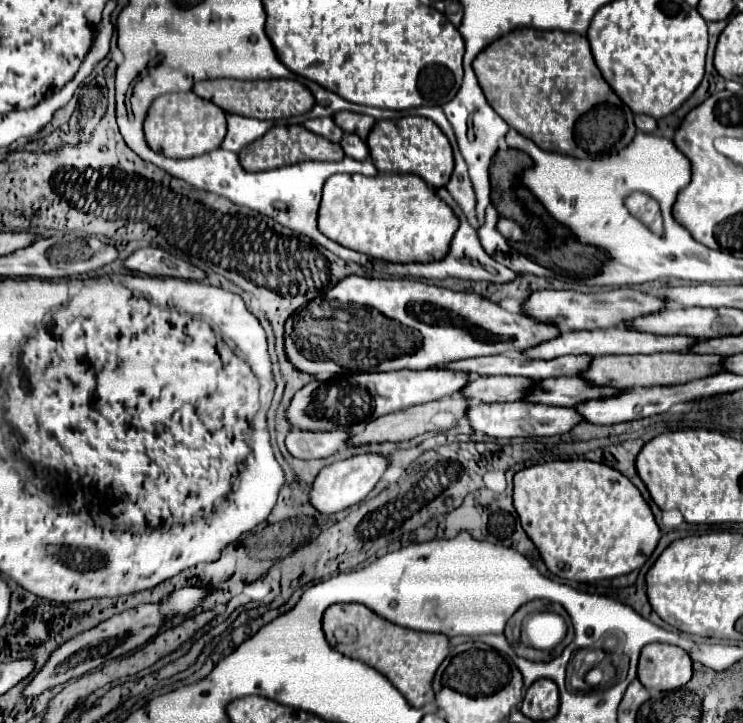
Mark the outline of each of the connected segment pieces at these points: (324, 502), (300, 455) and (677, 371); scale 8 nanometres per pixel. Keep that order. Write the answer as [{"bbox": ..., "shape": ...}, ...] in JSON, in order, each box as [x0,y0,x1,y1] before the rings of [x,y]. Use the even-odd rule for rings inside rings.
[{"bbox":[309,455,387,515],"shape":[[[355,455],[345,461],[335,461],[329,467],[321,469],[321,473],[313,481],[313,489],[309,493],[309,503],[321,513],[321,515],[333,515],[339,513],[359,501],[363,501],[369,491],[377,485],[381,475],[387,469],[387,459],[381,455]]]},{"bbox":[285,431,347,459],"shape":[[[291,431],[285,437],[287,451],[297,459],[323,459],[347,445],[347,433],[303,433]]]},{"bbox":[579,353,721,387],"shape":[[[653,353],[653,355],[603,355],[595,357],[589,367],[579,375],[591,385],[605,387],[653,387],[653,385],[681,385],[701,377],[709,377],[721,371],[721,359],[717,355],[693,355],[693,353]]]}]

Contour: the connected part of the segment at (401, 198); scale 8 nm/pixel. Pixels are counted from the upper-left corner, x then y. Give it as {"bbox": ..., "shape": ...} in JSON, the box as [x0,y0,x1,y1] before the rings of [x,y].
{"bbox":[317,174,457,263],"shape":[[[413,174],[329,177],[323,185],[317,223],[329,239],[389,263],[439,261],[449,251],[449,241],[457,231],[457,217],[451,207],[421,177]]]}

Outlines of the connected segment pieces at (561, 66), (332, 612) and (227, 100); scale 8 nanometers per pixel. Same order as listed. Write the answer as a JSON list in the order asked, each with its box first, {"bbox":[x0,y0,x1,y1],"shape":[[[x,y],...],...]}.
[{"bbox":[473,29,635,159],"shape":[[[513,29],[475,57],[473,71],[489,105],[545,151],[595,159],[617,153],[635,137],[633,111],[601,77],[583,35]]]},{"bbox":[323,603,449,707],"shape":[[[343,603],[327,607],[323,615],[323,631],[325,639],[333,649],[351,659],[359,659],[383,673],[403,693],[411,707],[423,707],[433,701],[433,673],[447,657],[449,639],[445,635],[397,627],[395,623],[389,623],[361,603]]]},{"bbox":[191,79,313,119],"shape":[[[207,79],[199,81],[191,89],[201,99],[213,101],[225,113],[237,113],[255,119],[285,119],[303,115],[313,107],[313,95],[303,83],[295,79],[269,79],[269,81],[239,81],[239,79]]]}]

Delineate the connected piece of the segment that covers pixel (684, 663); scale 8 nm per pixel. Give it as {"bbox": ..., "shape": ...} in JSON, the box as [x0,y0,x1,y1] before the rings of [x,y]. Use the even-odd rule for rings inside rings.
{"bbox":[637,643,691,691],"shape":[[[651,643],[645,645],[639,657],[637,677],[647,689],[673,691],[691,679],[691,657],[675,645]]]}

